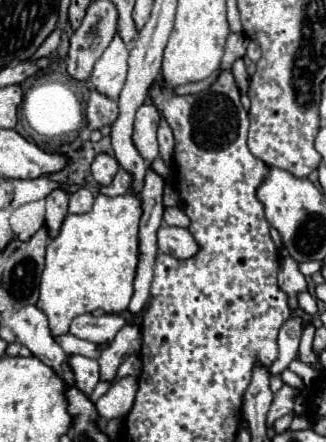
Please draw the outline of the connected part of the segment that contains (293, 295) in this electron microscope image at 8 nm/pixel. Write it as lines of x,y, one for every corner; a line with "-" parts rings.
281,246
279,248
279,288
289,296
289,306
297,308
297,294
307,290
307,282
305,276
299,270
299,264
289,256
287,248

